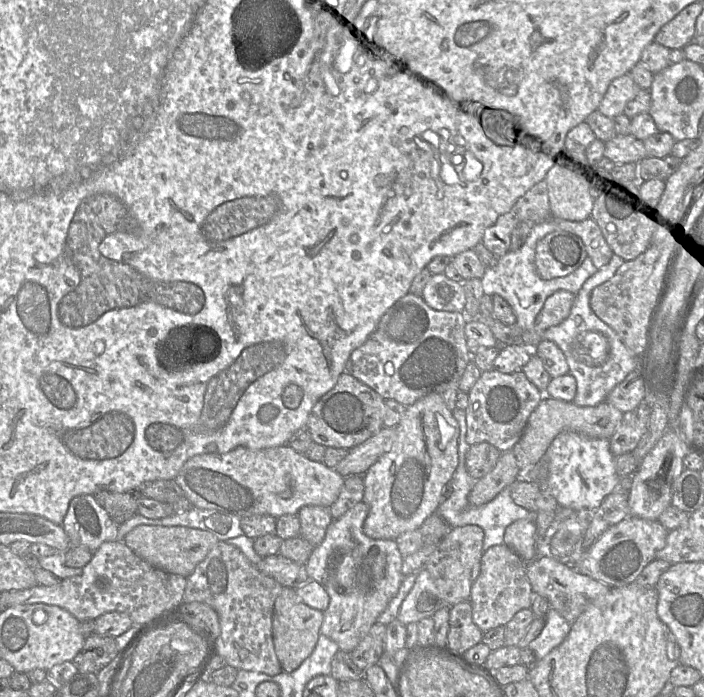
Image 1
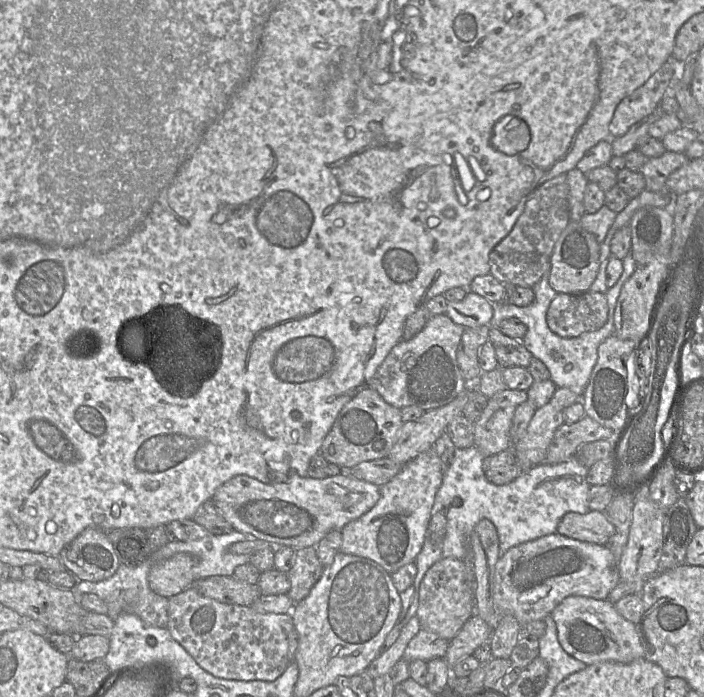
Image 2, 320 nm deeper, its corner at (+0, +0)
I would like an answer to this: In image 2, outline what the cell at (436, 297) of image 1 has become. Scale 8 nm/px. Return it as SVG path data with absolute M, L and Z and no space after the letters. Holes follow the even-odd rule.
M471 291L461 301L448 302L445 312L454 323L465 328L489 325L493 313L494 304Z

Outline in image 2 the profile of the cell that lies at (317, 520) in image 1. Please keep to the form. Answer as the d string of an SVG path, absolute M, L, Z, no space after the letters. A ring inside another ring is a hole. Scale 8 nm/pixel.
M306 547L295 551L295 563L287 572L290 589L287 595L296 604L302 601L320 579L323 565L317 557L316 547Z

